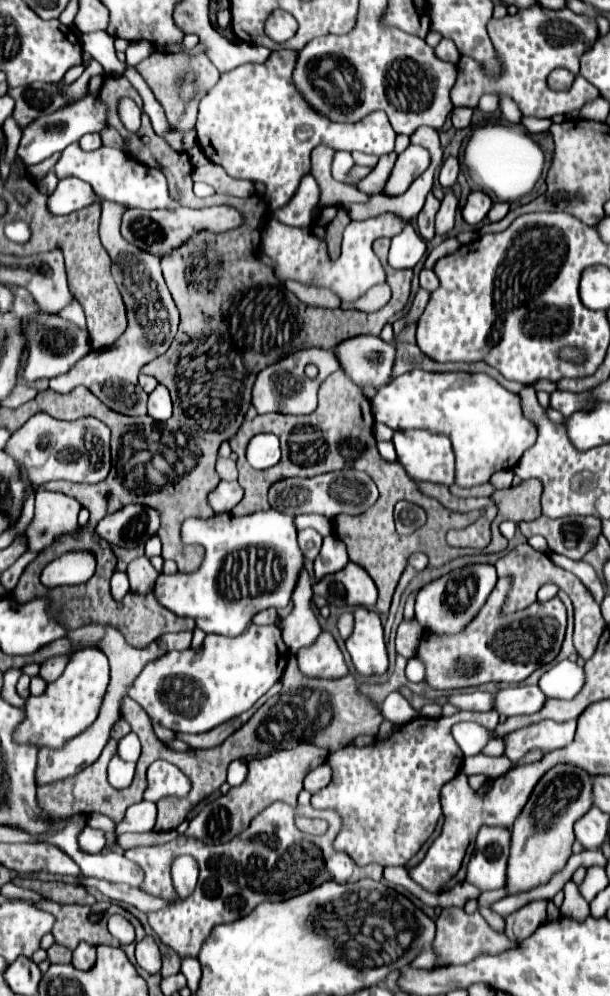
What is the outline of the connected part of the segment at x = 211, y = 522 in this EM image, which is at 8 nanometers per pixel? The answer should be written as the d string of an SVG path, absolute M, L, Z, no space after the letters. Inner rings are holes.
M267 510L267 512L255 512L255 514L249 514L249 516L241 516L241 518L235 518L231 514L215 514L211 518L187 518L183 522L183 542L187 544L201 544L205 548L205 560L201 564L201 568L193 574L175 574L175 576L167 576L167 574L161 574L157 578L157 584L155 584L155 594L157 594L157 600L171 612L175 612L177 616L189 616L195 620L197 628L201 628L205 634L221 634L221 636L229 636L229 638L235 638L239 636L253 620L253 616L265 608L285 608L289 602L291 602L291 596L293 596L293 588L297 586L297 580L299 580L299 574L305 566L305 556L297 544L297 530L295 530L295 524L293 524L293 518L291 516L285 516L277 510ZM243 548L269 548L277 554L277 562L279 564L279 576L275 580L269 580L269 576L265 580L257 580L257 576L253 576L253 582L249 582L249 576L247 576L247 568L243 570L243 566L235 566L235 558L237 558L237 552L243 550Z

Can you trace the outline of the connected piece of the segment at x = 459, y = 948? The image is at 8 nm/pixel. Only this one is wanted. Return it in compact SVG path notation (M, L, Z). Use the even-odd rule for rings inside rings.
M453 908L453 912L443 910L441 916L437 918L437 934L435 934L435 940L433 940L433 952L437 956L435 966L467 964L479 954L497 954L497 952L503 952L503 950L513 948L513 946L515 946L515 942L507 940L505 934L493 930L479 912L465 914L465 910Z

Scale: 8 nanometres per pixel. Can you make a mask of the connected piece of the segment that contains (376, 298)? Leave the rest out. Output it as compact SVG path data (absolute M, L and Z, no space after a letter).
M379 284L373 286L365 296L357 298L355 302L343 302L341 308L343 310L359 310L359 312L377 312L381 310L391 298L391 290L387 284Z

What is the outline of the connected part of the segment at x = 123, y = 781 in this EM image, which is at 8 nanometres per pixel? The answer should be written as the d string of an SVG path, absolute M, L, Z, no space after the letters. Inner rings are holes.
M113 756L109 762L109 784L113 788L129 788L135 776L135 764L123 762L119 756Z

